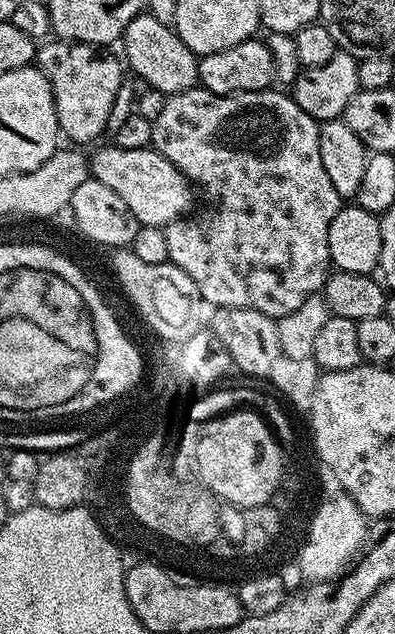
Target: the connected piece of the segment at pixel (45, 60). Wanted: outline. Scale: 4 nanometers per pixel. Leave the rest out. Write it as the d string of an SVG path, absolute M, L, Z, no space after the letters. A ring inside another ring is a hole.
M63 40L45 41L36 51L35 65L39 66L43 74L48 75L54 92L60 133L72 141L69 143L92 142L106 131L118 88L126 76L121 59L108 53L112 52L99 46Z

